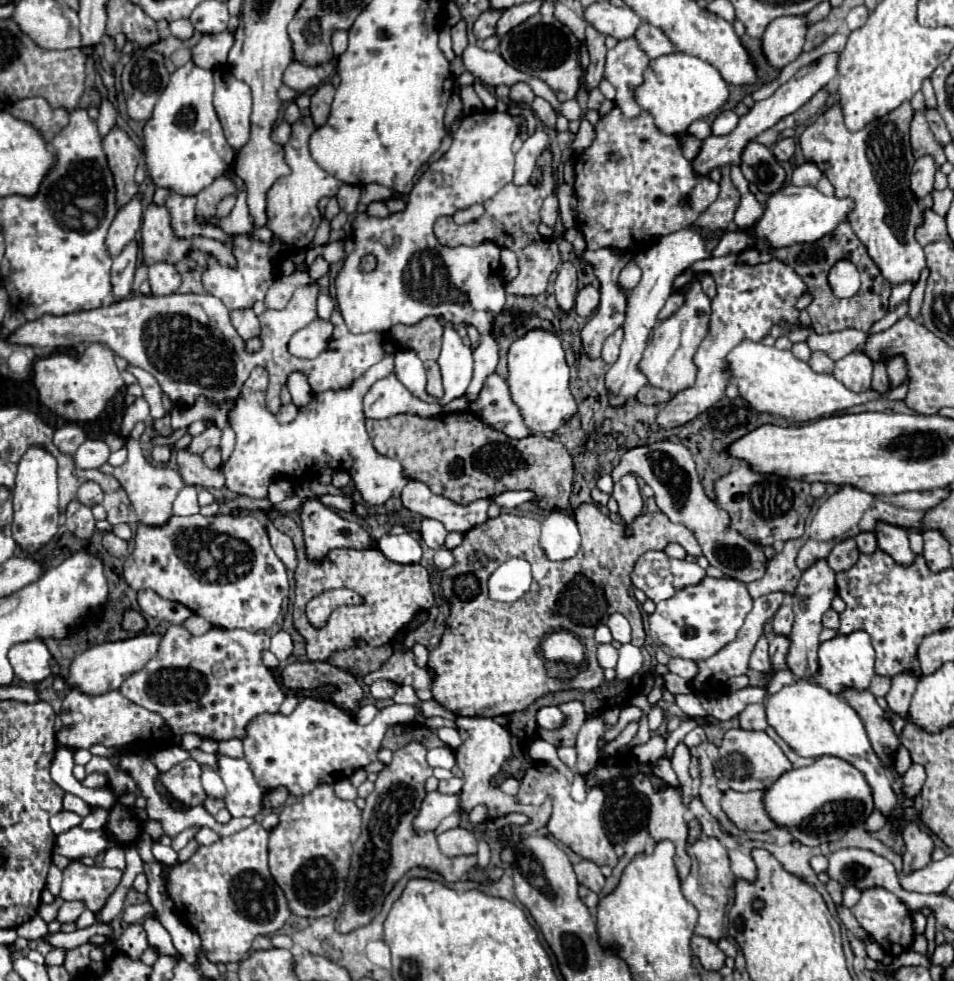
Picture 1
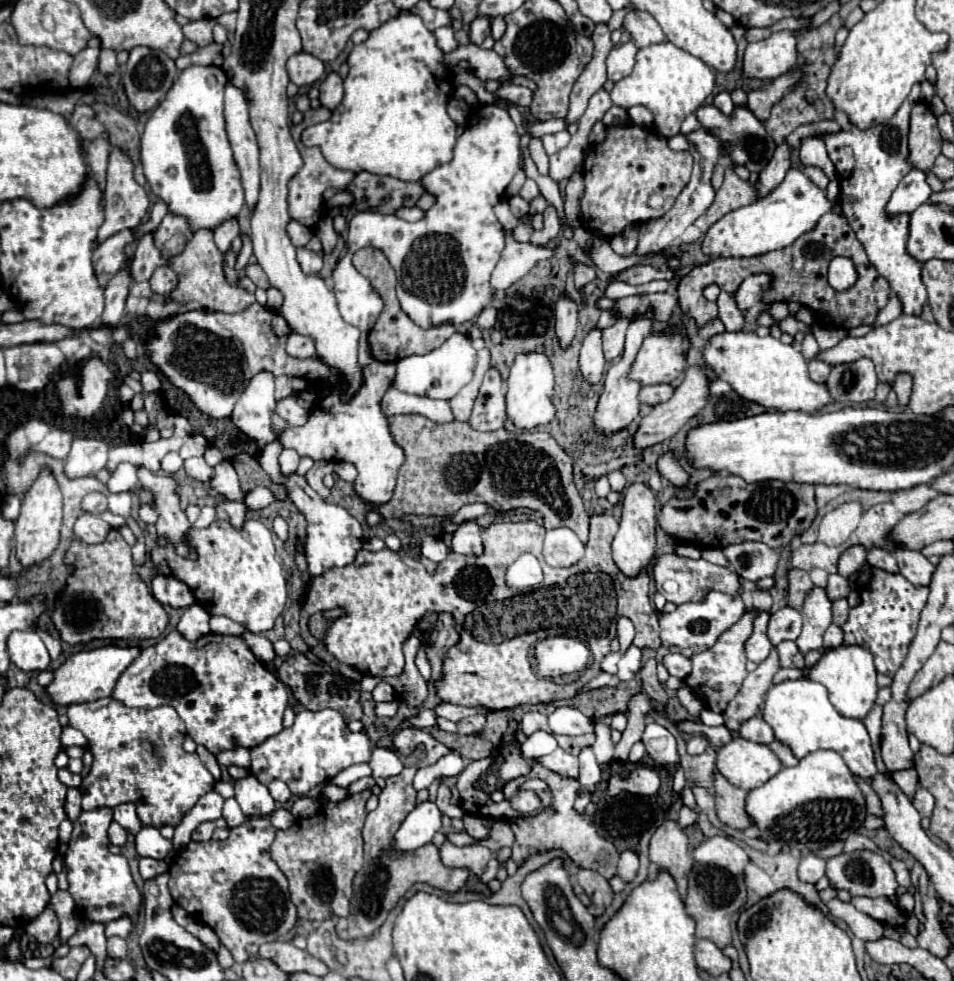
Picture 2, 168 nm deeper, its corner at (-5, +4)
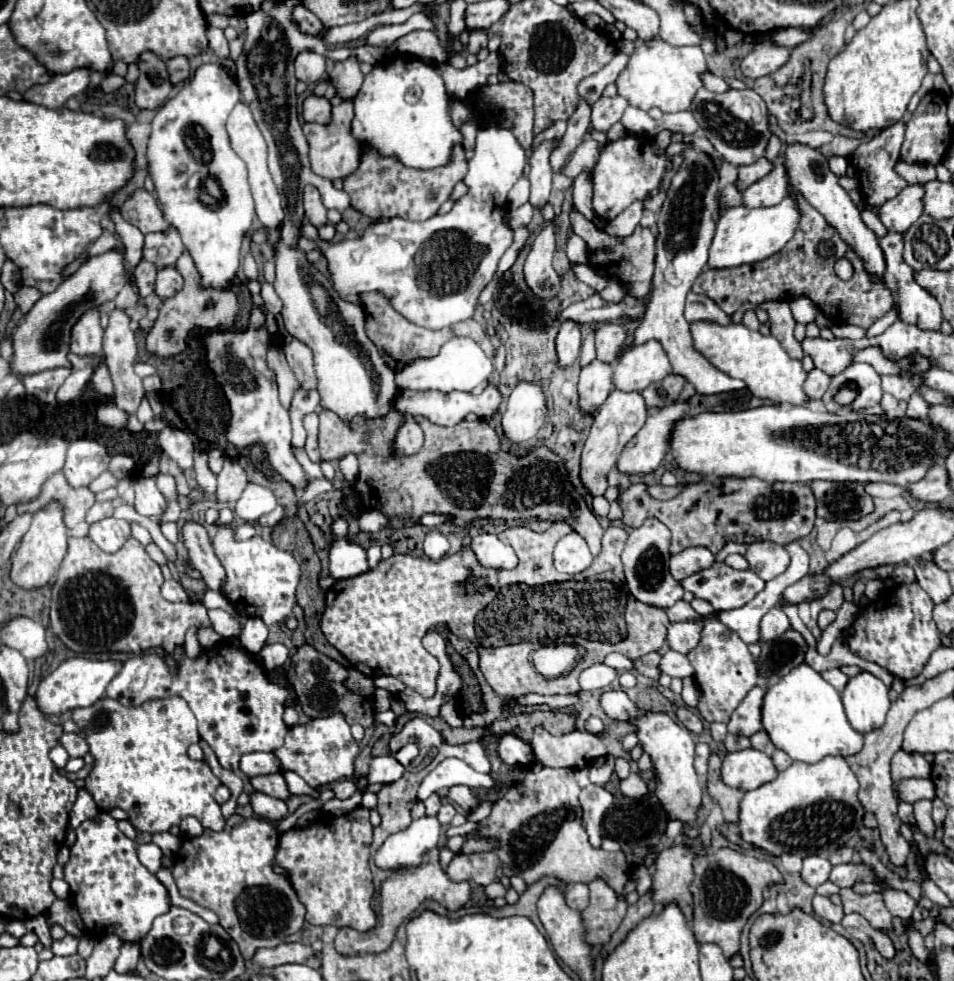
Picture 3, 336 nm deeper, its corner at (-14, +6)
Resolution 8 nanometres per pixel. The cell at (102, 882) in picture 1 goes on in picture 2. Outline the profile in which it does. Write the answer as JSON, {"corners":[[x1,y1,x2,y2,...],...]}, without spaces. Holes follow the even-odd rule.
{"corners":[[110,807,82,811,80,817,74,821,74,831,68,841,68,851,64,853,66,875,70,885,68,891,74,897,80,915,90,921,108,923,122,917,124,913,128,913,136,921,142,897,130,875,128,861,122,855,112,855,106,849,106,845,102,845,102,833,108,833,110,823,112,823]]}

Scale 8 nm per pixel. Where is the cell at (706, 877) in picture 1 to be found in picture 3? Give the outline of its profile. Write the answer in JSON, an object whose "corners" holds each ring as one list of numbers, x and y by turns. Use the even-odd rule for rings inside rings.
{"corners":[[717,849,695,857,693,895,693,933,699,943,715,943,729,959,739,951,739,937,747,919,761,907,763,891,769,885,783,883,783,875,769,861,749,857,733,849]]}

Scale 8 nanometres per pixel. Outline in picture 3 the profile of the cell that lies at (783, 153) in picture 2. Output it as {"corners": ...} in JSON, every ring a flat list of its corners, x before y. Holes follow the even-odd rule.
{"corners":[[783,155,777,157,775,161,775,169,763,177,761,181,753,183,751,187,747,187,743,191,743,205,745,207,771,207,777,205,779,201,783,201,783,197,787,197,789,193,789,179,787,179,787,171,783,167]]}

